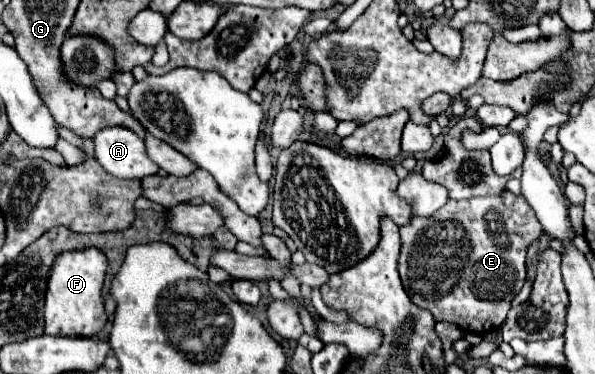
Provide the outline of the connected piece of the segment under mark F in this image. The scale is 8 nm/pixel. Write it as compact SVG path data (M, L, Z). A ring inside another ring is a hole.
M96 247L76 249L60 253L50 267L50 277L46 283L46 299L44 299L44 331L50 335L68 335L68 337L92 337L96 335L104 323L104 301L102 301L102 285L106 275L106 257Z

